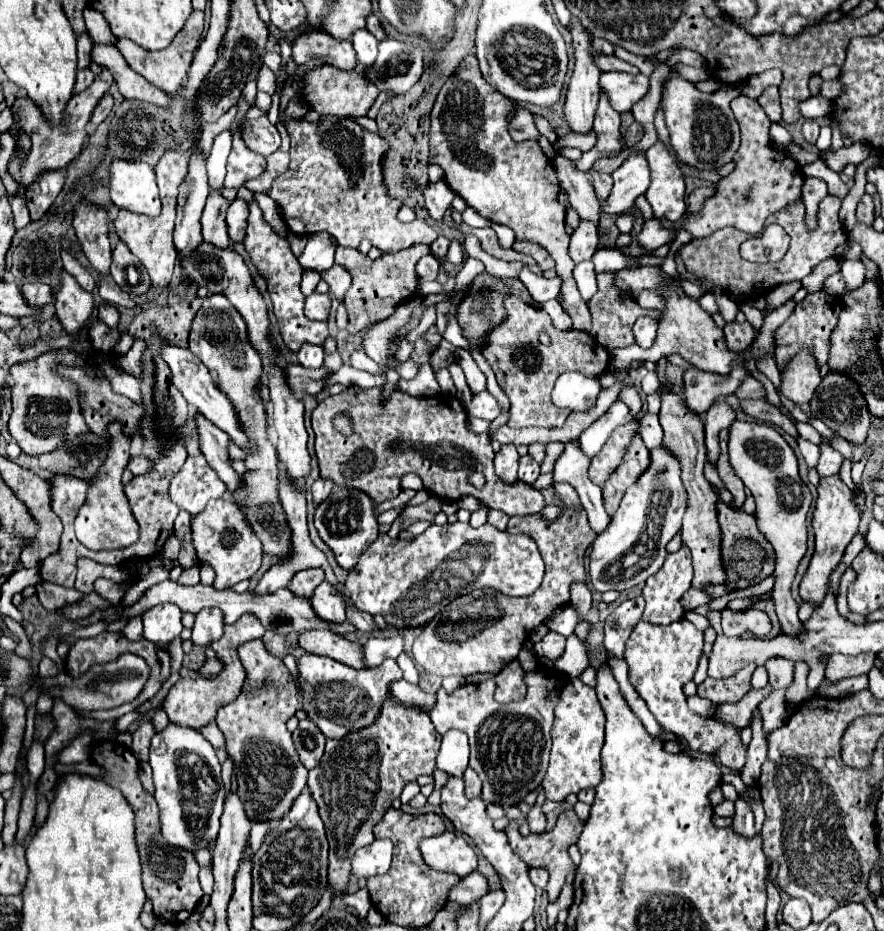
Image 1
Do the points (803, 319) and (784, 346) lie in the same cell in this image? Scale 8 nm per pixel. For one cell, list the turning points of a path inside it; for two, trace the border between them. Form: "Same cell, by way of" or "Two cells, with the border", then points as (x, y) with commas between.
Same cell, by way of (798, 342), (789, 348)

